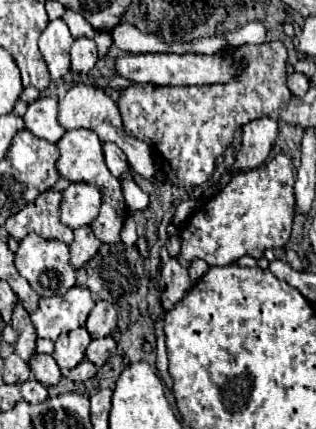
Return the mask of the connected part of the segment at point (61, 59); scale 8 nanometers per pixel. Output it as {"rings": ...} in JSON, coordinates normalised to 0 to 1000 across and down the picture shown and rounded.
{"rings":[[[196,42],[165,47],[127,84],[127,121],[152,154],[165,186],[184,186],[222,168],[222,107],[234,89]]]}

